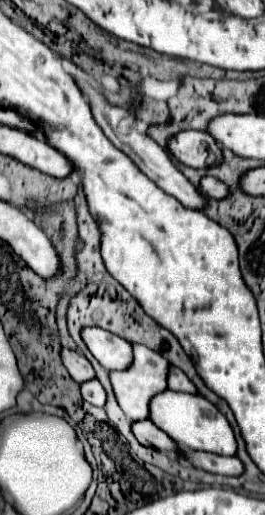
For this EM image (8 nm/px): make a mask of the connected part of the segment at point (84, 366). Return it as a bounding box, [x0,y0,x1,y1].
[62,348,94,384]

